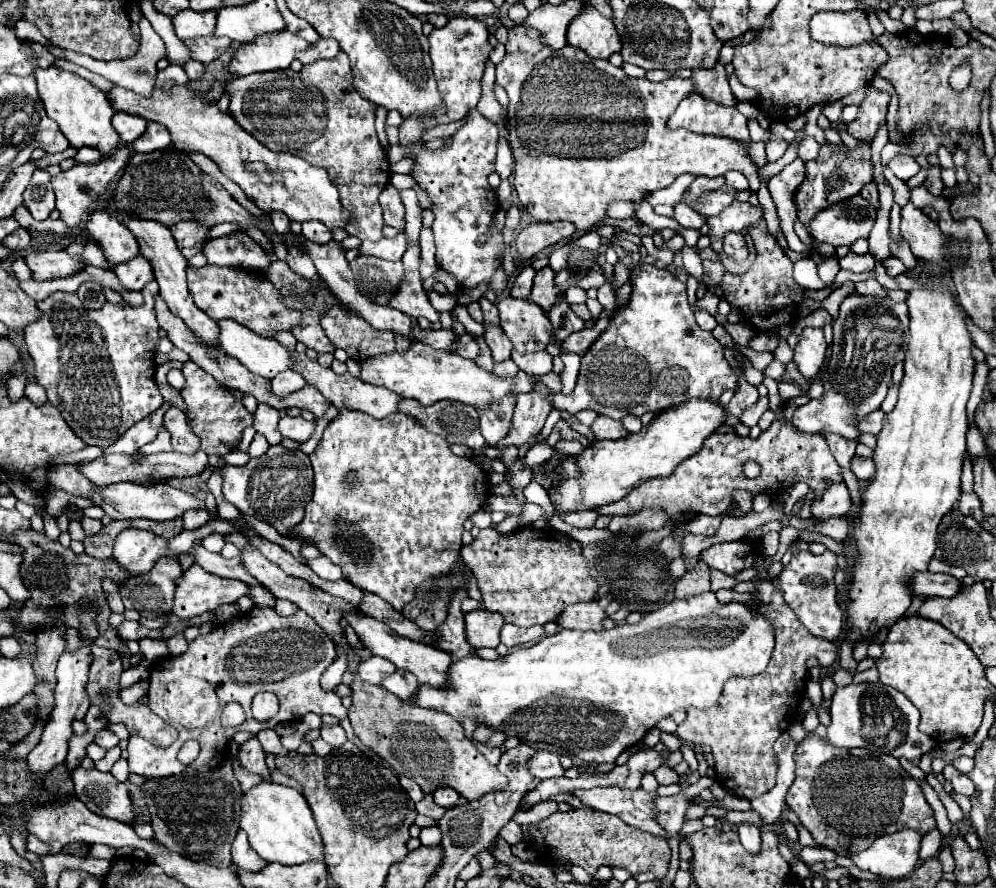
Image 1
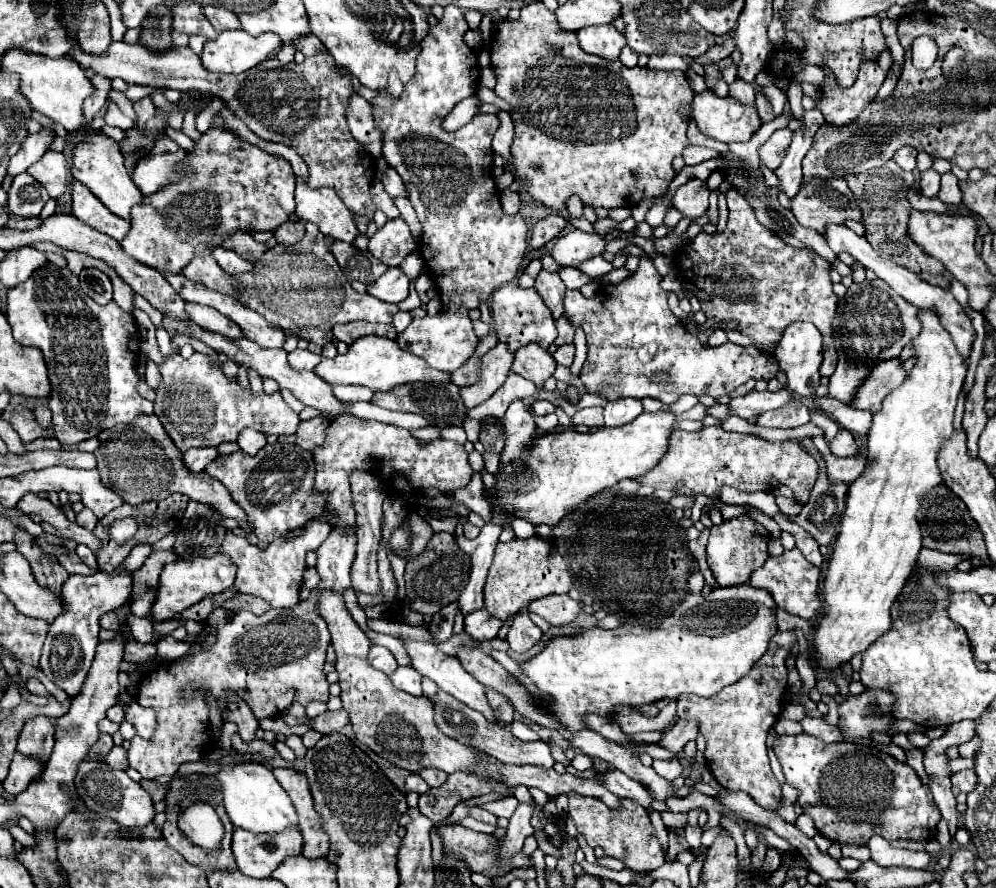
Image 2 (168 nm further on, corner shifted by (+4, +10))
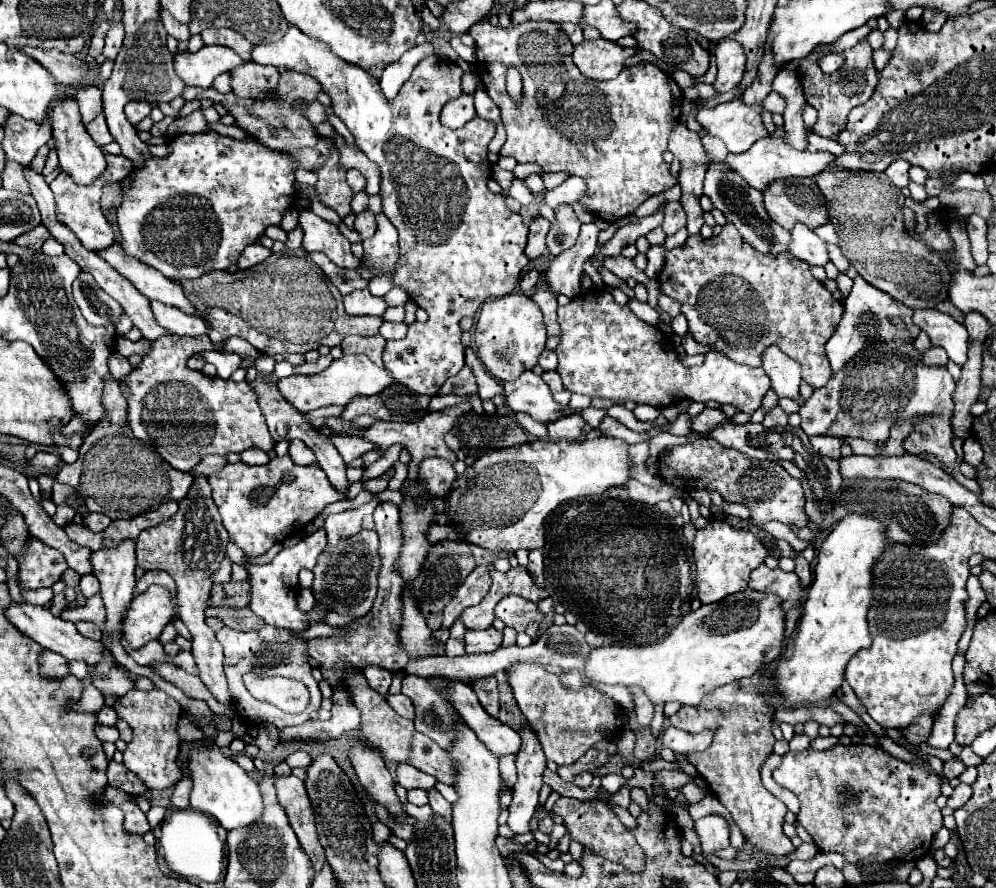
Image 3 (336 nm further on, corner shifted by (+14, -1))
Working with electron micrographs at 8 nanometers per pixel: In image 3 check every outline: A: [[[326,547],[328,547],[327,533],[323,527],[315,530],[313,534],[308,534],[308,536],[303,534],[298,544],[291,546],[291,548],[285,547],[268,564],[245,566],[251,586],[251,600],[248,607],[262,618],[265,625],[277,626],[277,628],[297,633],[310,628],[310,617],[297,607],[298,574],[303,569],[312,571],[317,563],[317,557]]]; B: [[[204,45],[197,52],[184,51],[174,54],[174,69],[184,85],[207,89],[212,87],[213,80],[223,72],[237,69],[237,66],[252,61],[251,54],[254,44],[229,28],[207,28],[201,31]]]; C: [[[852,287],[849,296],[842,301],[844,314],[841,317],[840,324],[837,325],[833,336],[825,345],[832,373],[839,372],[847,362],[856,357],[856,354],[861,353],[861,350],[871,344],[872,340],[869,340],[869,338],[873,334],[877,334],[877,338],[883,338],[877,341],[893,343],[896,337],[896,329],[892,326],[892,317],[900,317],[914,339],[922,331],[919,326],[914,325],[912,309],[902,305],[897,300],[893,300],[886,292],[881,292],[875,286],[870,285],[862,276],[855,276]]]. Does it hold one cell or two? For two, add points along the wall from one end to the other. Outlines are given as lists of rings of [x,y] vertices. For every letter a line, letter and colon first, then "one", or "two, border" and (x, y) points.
A: one
B: two, border (204, 45), (224, 45), (232, 49), (244, 62)
C: one

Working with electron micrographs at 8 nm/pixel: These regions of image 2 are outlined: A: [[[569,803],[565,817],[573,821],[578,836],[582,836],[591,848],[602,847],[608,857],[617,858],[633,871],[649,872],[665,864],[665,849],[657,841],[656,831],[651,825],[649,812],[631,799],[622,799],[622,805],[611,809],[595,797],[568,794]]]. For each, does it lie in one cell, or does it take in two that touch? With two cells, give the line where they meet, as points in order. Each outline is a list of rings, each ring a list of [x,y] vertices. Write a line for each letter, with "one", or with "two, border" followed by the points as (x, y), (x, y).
A: one

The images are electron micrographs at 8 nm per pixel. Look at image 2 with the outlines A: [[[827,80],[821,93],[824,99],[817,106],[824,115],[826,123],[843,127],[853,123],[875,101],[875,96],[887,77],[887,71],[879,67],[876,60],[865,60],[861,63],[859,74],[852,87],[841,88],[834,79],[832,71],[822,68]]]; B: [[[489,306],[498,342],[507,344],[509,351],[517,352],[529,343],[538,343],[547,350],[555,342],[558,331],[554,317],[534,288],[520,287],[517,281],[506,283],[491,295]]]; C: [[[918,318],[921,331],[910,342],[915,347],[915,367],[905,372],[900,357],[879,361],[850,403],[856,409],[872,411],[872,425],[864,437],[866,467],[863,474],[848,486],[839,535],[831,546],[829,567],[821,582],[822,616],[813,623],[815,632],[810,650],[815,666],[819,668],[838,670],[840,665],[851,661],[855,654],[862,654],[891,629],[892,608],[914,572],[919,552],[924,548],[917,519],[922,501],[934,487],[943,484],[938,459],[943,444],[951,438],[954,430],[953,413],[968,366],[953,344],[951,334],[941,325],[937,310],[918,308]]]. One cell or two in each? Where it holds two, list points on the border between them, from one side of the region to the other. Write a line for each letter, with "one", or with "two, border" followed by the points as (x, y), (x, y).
A: one
B: one
C: two, border (908, 373), (882, 399), (880, 407), (872, 413)

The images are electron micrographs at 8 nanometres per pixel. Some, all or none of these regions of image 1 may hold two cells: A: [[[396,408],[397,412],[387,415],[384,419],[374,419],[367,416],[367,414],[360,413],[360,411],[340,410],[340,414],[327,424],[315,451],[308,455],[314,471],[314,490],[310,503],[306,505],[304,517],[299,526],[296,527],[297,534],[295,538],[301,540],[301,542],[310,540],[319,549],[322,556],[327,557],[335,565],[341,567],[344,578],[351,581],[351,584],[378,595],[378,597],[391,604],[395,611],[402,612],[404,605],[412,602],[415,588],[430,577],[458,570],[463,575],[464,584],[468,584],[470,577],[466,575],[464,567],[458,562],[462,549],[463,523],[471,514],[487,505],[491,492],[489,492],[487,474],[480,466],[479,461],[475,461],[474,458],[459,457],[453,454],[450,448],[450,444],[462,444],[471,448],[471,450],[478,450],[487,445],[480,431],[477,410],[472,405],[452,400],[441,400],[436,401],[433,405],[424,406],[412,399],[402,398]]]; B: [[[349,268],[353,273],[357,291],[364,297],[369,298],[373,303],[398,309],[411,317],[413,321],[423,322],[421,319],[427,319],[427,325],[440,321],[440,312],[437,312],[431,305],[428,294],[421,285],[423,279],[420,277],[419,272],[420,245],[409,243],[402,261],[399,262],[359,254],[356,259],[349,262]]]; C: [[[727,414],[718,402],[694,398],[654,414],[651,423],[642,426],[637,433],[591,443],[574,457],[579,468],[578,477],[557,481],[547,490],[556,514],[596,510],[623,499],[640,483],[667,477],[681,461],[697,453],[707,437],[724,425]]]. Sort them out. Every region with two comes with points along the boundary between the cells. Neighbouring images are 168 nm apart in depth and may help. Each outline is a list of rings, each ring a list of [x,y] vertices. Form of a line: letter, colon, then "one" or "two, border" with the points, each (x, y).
A: two, border (398, 411), (411, 416), (428, 431), (441, 436), (450, 443)
B: two, border (402, 261), (402, 278), (388, 299), (387, 304)
C: one

